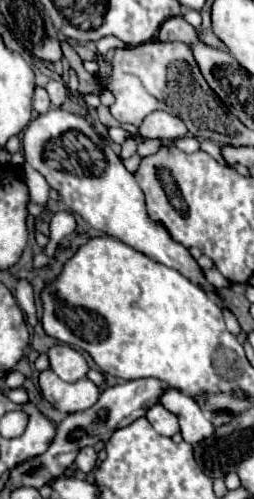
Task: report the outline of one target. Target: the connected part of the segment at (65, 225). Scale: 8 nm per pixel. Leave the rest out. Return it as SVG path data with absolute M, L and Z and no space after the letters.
M61 211L52 215L49 223L49 242L45 247L45 254L53 257L61 238L72 233L76 228L76 220L71 212Z

